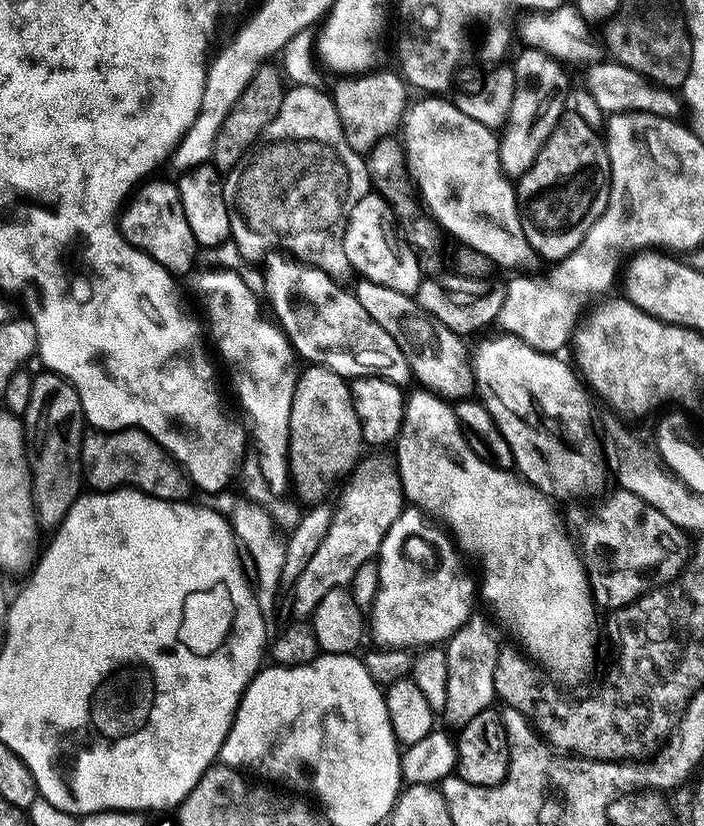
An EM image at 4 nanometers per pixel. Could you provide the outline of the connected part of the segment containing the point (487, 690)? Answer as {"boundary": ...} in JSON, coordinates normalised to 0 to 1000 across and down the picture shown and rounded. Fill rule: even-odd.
{"boundary":[[[672,745],[652,760],[632,781],[635,797],[634,852],[625,867],[639,879],[655,881],[668,869],[686,866],[699,847],[703,849],[700,816],[710,795],[705,778],[685,782],[685,751]]]}

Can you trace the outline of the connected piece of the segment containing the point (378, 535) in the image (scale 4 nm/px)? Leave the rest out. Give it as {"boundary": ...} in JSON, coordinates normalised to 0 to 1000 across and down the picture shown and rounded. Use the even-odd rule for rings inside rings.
{"boundary":[[[521,552],[500,568],[491,581],[494,587],[482,592],[483,607],[472,615],[469,637],[452,666],[446,666],[446,676],[435,680],[435,690],[429,690],[423,700],[418,713],[420,723],[415,726],[415,741],[420,745],[416,747],[442,747],[467,714],[499,708],[509,685],[538,669],[548,642],[554,642],[561,630],[570,628],[568,614],[575,614],[577,607],[558,553]]]}

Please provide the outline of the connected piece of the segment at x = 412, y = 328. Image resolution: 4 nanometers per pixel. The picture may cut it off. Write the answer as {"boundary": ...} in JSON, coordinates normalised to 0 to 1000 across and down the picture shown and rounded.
{"boundary":[[[513,338],[511,345],[503,349],[509,366],[514,366],[514,375],[565,414],[571,429],[577,429],[577,438],[585,446],[589,461],[598,471],[619,476],[621,479],[638,485],[659,484],[678,473],[676,453],[672,437],[668,435],[668,421],[658,416],[649,403],[634,395],[621,392],[614,384],[604,380],[589,362],[565,351],[533,344],[526,339]]]}

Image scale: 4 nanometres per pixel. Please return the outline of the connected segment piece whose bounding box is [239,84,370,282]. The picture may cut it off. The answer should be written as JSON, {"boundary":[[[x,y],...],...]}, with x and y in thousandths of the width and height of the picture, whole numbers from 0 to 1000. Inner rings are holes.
{"boundary":[[[422,102],[405,110],[398,121],[398,132],[429,133],[432,138],[443,138],[443,165],[457,177],[440,177],[435,179],[438,184],[406,184],[418,179],[403,174],[406,206],[398,206],[398,211],[389,206],[386,194],[401,191],[401,184],[391,178],[374,184],[341,224],[339,260],[358,280],[392,299],[388,301],[402,303],[425,318],[457,327],[476,341],[491,341],[489,339],[503,334],[497,315],[491,312],[491,299],[487,298],[493,276],[491,253],[526,231],[526,215],[518,190],[513,185],[496,178],[486,180],[486,185],[479,179],[487,173],[489,159],[480,145],[476,120],[467,113],[464,116],[459,109],[455,104]]]}

